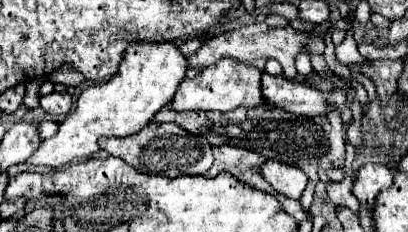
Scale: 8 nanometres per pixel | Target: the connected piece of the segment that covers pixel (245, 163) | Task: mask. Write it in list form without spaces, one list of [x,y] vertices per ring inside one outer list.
[[[229,144],[223,146],[213,146],[213,154],[215,154],[215,170],[225,170],[229,174],[233,174],[235,178],[243,178],[243,182],[249,182],[255,188],[261,188],[265,192],[275,192],[259,174],[257,164],[265,162],[265,158],[261,158],[261,154],[249,152],[245,148],[235,148]]]

